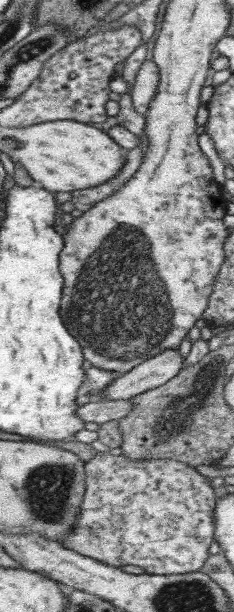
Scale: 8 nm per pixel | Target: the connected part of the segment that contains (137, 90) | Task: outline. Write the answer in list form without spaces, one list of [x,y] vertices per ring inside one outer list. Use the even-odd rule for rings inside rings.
[[[145,61],[131,88],[130,103],[141,116],[147,112],[160,81],[159,67],[153,61]]]

